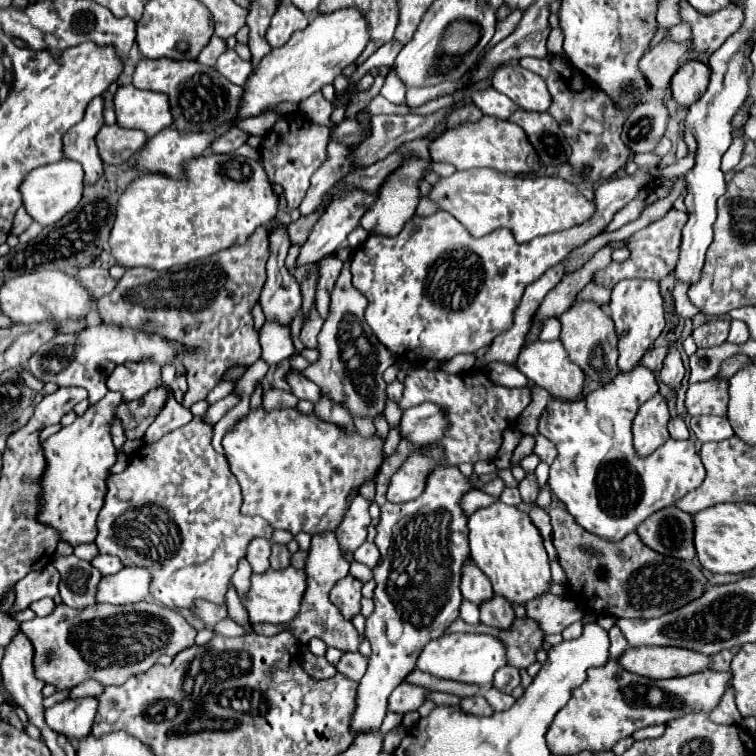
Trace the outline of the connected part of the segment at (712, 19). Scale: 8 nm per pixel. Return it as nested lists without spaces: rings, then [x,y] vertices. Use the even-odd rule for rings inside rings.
[[[680,2],[680,14],[682,20],[690,22],[692,26],[692,48],[698,52],[708,52],[712,54],[724,40],[744,24],[744,4],[736,8],[730,4],[728,8],[722,8],[720,12],[714,12],[712,16],[704,16],[702,12],[696,12],[692,4]]]

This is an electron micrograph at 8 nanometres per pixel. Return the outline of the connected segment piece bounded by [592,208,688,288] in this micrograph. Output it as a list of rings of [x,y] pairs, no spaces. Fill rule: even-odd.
[[[670,208],[662,218],[658,218],[652,224],[648,224],[646,228],[634,232],[630,238],[626,238],[626,248],[630,250],[628,260],[610,262],[608,268],[604,268],[600,272],[594,272],[592,282],[598,284],[598,286],[606,286],[606,288],[614,288],[624,278],[640,278],[640,280],[656,280],[656,282],[660,282],[662,278],[666,278],[674,270],[674,266],[678,262],[680,236],[682,236],[682,228],[684,228],[686,220],[688,220],[686,212]]]

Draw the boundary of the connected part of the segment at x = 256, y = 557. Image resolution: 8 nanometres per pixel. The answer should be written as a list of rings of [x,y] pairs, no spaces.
[[[254,538],[248,546],[248,554],[246,554],[246,560],[250,562],[252,566],[252,574],[258,574],[258,572],[266,572],[270,570],[270,540],[264,540],[264,538]]]

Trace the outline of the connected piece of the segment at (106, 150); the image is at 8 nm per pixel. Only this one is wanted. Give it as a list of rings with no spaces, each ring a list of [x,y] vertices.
[[[118,124],[102,126],[96,134],[96,144],[106,164],[124,164],[132,154],[136,154],[144,146],[146,140],[148,138],[144,132],[128,130]]]

